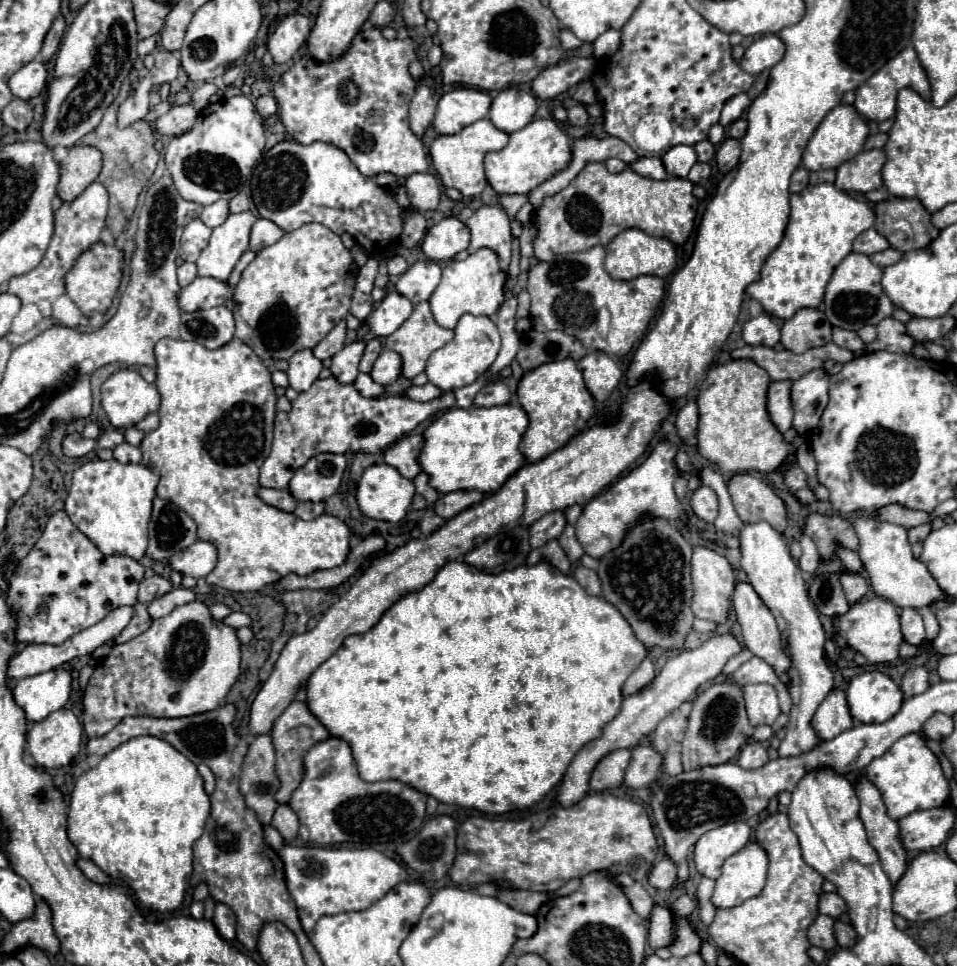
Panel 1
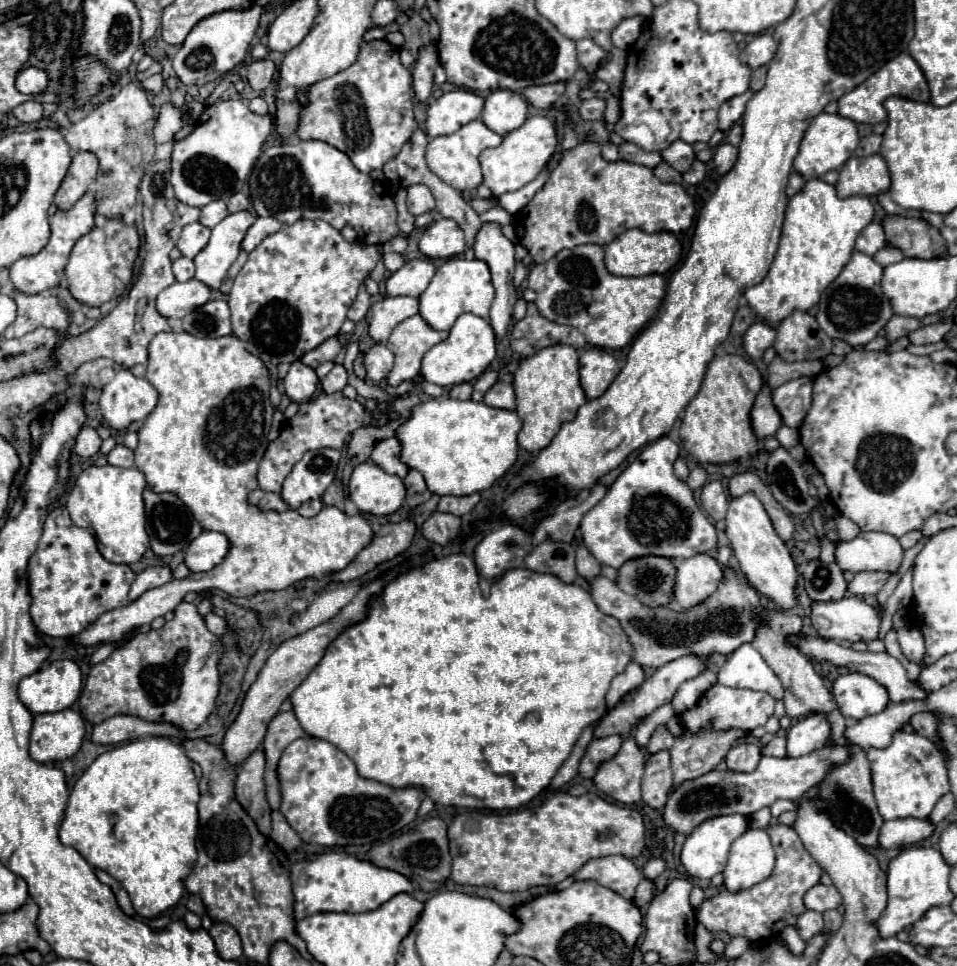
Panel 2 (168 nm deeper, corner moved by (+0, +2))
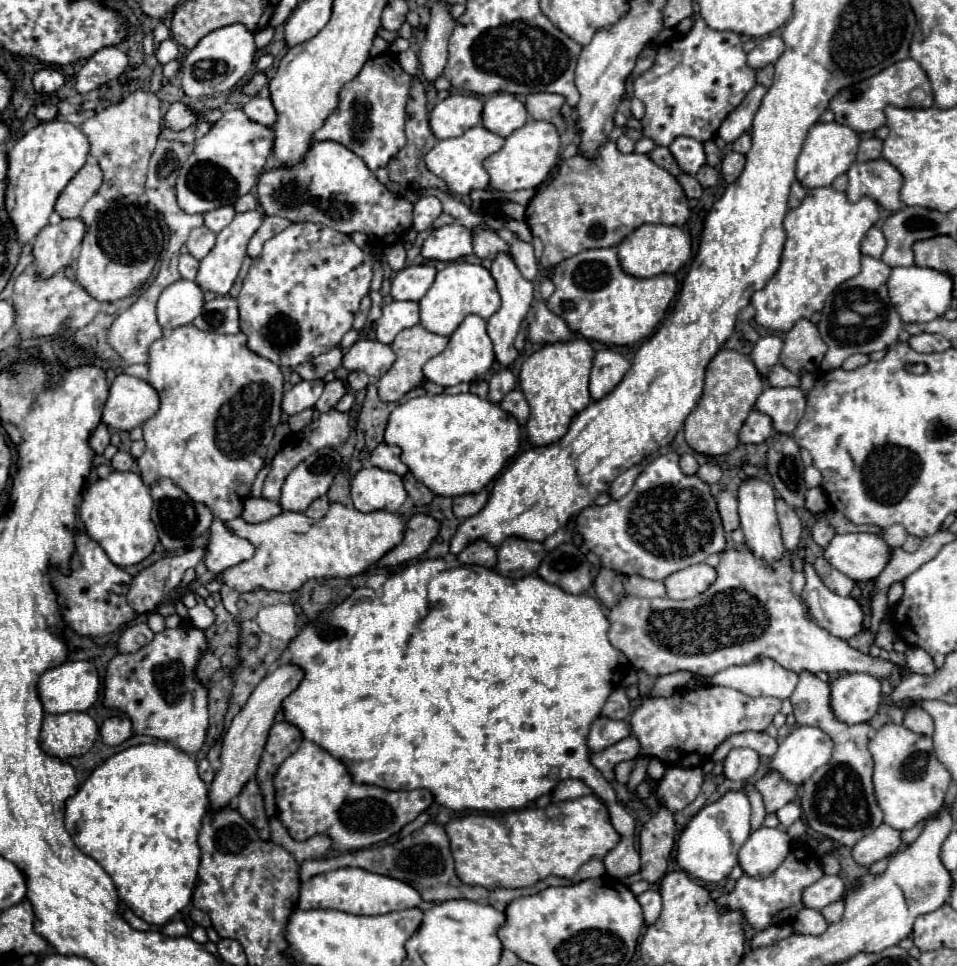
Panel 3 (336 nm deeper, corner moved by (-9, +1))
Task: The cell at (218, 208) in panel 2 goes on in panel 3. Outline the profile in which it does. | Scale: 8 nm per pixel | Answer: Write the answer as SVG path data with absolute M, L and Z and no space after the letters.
M233 206L215 208L215 210L205 214L205 226L217 234L217 232L221 232L233 220L233 216L235 216L235 208Z

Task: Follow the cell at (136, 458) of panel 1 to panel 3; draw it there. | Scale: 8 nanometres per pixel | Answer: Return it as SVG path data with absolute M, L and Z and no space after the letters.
M119 450L119 452L113 456L113 460L111 460L113 470L131 470L133 464L135 464L133 456L131 456L129 452L123 452L123 450Z

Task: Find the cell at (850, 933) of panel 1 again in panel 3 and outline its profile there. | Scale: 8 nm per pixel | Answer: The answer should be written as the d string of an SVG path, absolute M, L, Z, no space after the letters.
M833 902L829 904L827 908L821 910L821 914L825 916L825 920L831 924L831 922L839 922L841 916L843 916L843 902Z

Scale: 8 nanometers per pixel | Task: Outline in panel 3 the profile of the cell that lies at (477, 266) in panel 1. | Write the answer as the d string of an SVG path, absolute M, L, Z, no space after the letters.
M453 262L441 272L437 272L433 286L421 298L419 302L421 320L419 322L435 334L451 336L465 316L477 314L477 316L489 318L499 310L499 306L501 306L501 298L499 298L495 280L485 266L469 264L469 262Z

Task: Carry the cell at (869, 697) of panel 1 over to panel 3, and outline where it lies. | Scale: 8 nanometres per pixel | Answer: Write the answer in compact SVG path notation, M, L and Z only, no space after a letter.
M843 674L831 682L831 706L841 722L869 722L881 700L881 682L869 674Z

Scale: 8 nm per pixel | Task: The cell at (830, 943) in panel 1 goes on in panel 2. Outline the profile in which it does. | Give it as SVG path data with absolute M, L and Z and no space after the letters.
M804 911L804 913L798 917L798 921L796 921L796 929L798 929L798 933L800 933L800 937L802 937L804 941L812 939L818 931L824 929L822 913L818 913L818 911Z

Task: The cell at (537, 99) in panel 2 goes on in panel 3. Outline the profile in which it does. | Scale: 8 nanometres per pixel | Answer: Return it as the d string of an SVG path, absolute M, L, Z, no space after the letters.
M537 92L537 94L529 94L527 96L527 112L531 114L533 120L547 120L553 118L561 112L561 106L565 104L565 98L559 94L551 94L551 92Z

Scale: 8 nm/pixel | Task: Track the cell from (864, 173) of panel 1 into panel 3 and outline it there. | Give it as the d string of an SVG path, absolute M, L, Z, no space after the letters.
M885 158L863 164L853 162L847 176L849 176L849 186L845 194L849 202L857 202L859 198L869 196L885 210L897 212L901 208L899 192L903 186L903 176Z

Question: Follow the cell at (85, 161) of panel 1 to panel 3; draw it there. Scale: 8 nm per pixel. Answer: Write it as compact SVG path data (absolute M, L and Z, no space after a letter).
M87 162L59 194L55 212L61 218L77 218L85 202L99 190L99 186L101 186L101 168L95 162Z

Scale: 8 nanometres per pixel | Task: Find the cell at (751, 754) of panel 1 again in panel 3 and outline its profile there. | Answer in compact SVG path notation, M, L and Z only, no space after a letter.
M733 748L723 766L723 774L727 780L739 780L739 782L749 782L751 776L757 772L761 760L759 754L751 748Z

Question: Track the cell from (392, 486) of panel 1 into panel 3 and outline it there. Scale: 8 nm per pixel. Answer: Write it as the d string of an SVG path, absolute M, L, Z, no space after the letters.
M373 466L355 474L351 482L351 498L361 512L387 510L395 514L407 500L407 490L399 476Z

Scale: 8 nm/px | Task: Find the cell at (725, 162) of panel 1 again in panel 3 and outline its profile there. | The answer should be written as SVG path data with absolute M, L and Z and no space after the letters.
M729 152L721 162L721 174L723 174L725 182L727 184L735 182L739 178L739 174L743 172L743 166L745 166L745 156L739 152Z

